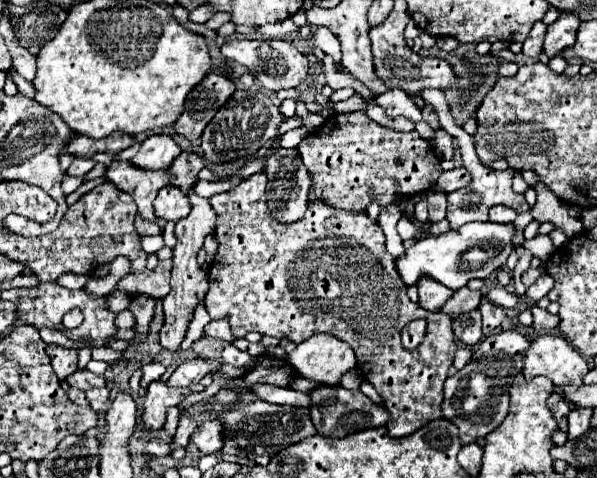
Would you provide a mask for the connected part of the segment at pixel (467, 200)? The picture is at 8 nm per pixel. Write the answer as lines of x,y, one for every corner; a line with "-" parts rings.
427,90
427,94
423,94
423,100
425,100
425,102
431,102
431,104
435,106
435,110
437,110
437,114
439,114
439,120
441,120
441,126
443,126
453,138
457,138
459,148
461,148
463,164
465,164
465,168
471,172
471,178
473,178
467,188
461,188
461,190
451,192
451,194
447,196
447,198
449,198
449,204
447,204
447,220
449,220
449,226
451,226
451,228
459,228
459,226
463,226
463,224
467,224
467,222
475,222
475,220
487,222
487,220
489,220
487,212
489,212
489,208
495,206
495,204
503,204
503,206
507,206
507,208
513,208
517,214
527,212
527,210
529,210
529,204
525,202
525,196
515,194
515,192
511,190
513,170
507,168
507,170
499,172
499,170
491,170
491,168
487,168
487,166
483,166
483,164
479,162
479,158
477,158
477,154
475,154
475,142
469,138
469,134
467,134
463,128
459,128
459,126
453,122
453,116
449,114
449,106
447,106
445,94
443,94
441,90

